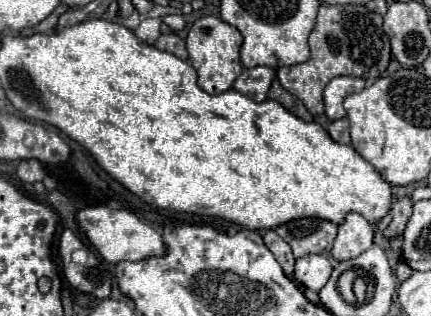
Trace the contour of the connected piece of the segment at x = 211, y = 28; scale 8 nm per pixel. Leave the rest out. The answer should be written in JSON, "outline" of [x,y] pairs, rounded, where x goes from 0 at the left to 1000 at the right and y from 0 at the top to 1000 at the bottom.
{"outline":[[[469,51],[445,76],[432,114],[432,152],[441,171],[441,196],[459,228],[459,272],[469,285],[478,285],[483,297],[515,297],[538,278],[543,253],[561,228],[552,177],[557,139],[561,139],[557,101],[543,82],[515,70],[506,51]]]}

